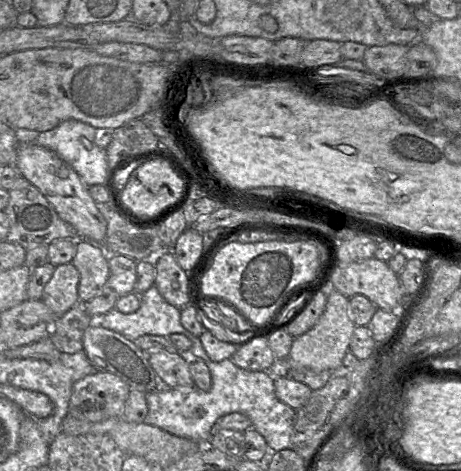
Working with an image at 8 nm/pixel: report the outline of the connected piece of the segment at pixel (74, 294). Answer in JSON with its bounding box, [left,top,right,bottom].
[41,262,80,316]

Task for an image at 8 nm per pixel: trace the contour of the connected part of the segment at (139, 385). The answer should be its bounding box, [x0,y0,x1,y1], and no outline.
[82,323,166,394]

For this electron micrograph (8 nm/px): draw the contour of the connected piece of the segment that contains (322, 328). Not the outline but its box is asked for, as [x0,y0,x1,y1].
[278,288,355,373]

